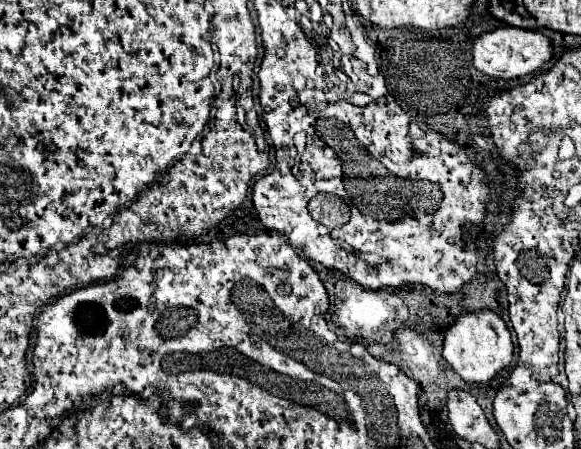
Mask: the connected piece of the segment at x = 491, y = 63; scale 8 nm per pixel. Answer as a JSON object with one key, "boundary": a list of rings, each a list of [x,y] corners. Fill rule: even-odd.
{"boundary":[[[500,26],[492,32],[484,32],[474,38],[472,56],[476,70],[494,78],[522,78],[540,70],[552,56],[550,40],[534,30],[520,30],[512,26]]]}

